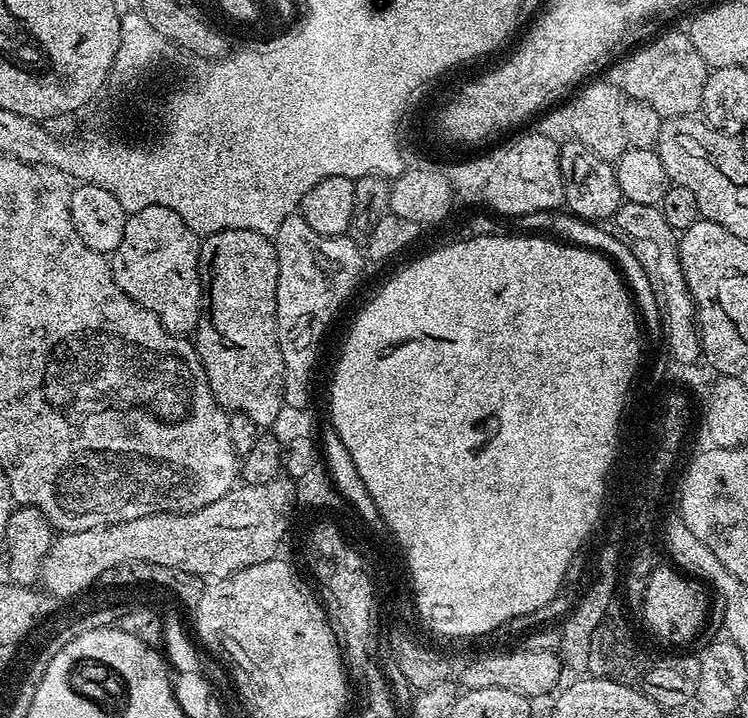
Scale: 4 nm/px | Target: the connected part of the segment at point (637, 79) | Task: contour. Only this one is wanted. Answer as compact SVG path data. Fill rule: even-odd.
M687 31L664 32L657 40L649 42L645 48L632 52L620 68L619 87L630 100L641 100L658 112L660 117L691 116L699 113L702 102L702 86L706 86L709 66L694 50Z

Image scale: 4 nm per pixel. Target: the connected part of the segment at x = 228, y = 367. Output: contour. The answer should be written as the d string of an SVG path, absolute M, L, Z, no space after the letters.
M222 230L216 232L212 236L203 237L200 241L200 317L196 323L196 330L194 333L194 343L196 345L196 352L200 355L202 366L206 370L206 382L210 386L210 390L214 394L214 398L224 407L225 412L231 414L234 412L241 412L246 414L246 418L250 418L255 424L267 426L272 424L280 416L280 411L285 411L286 405L284 402L284 363L282 362L282 350L278 346L278 318L276 317L276 295L278 294L278 254L276 253L275 243L269 237L258 234L254 230Z

